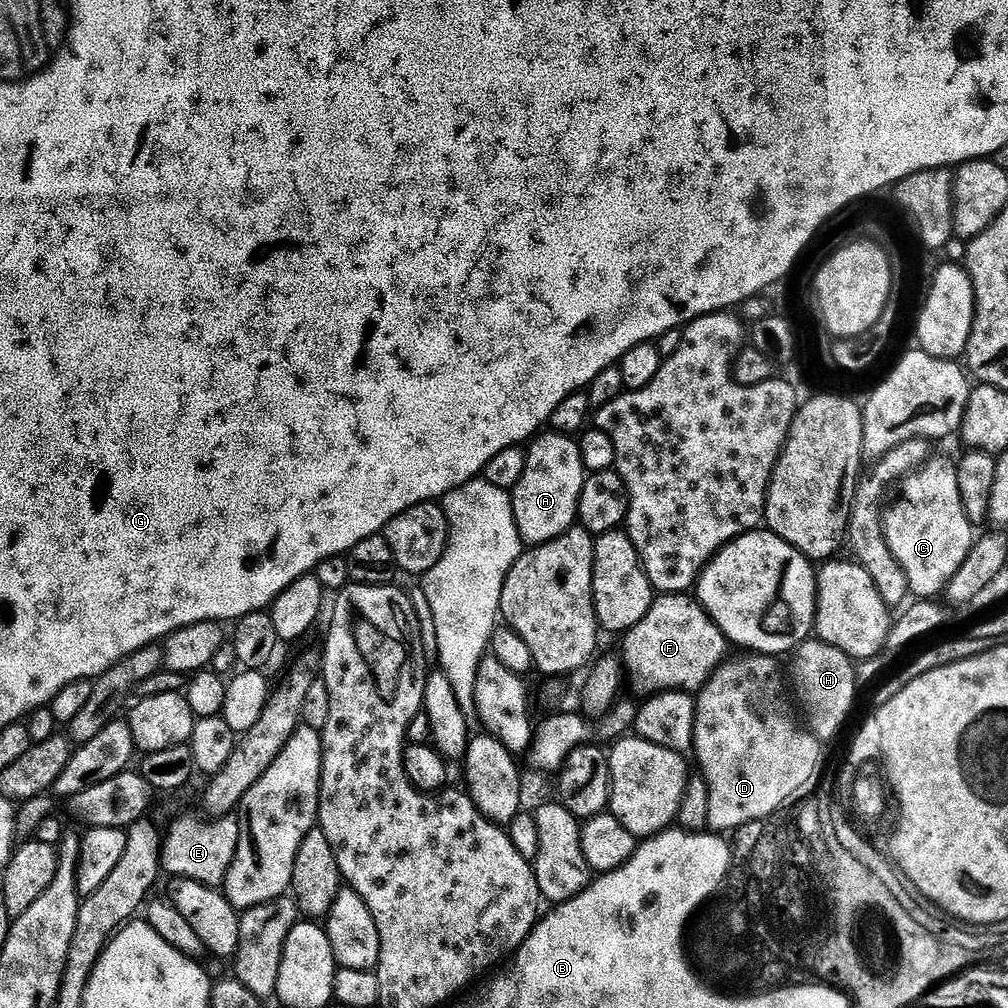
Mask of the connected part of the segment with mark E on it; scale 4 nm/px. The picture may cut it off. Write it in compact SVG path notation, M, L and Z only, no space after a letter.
M235 815L204 820L199 820L196 816L180 816L168 830L166 828L163 848L160 851L160 866L172 878L193 880L207 888L219 889L236 861L240 821Z

